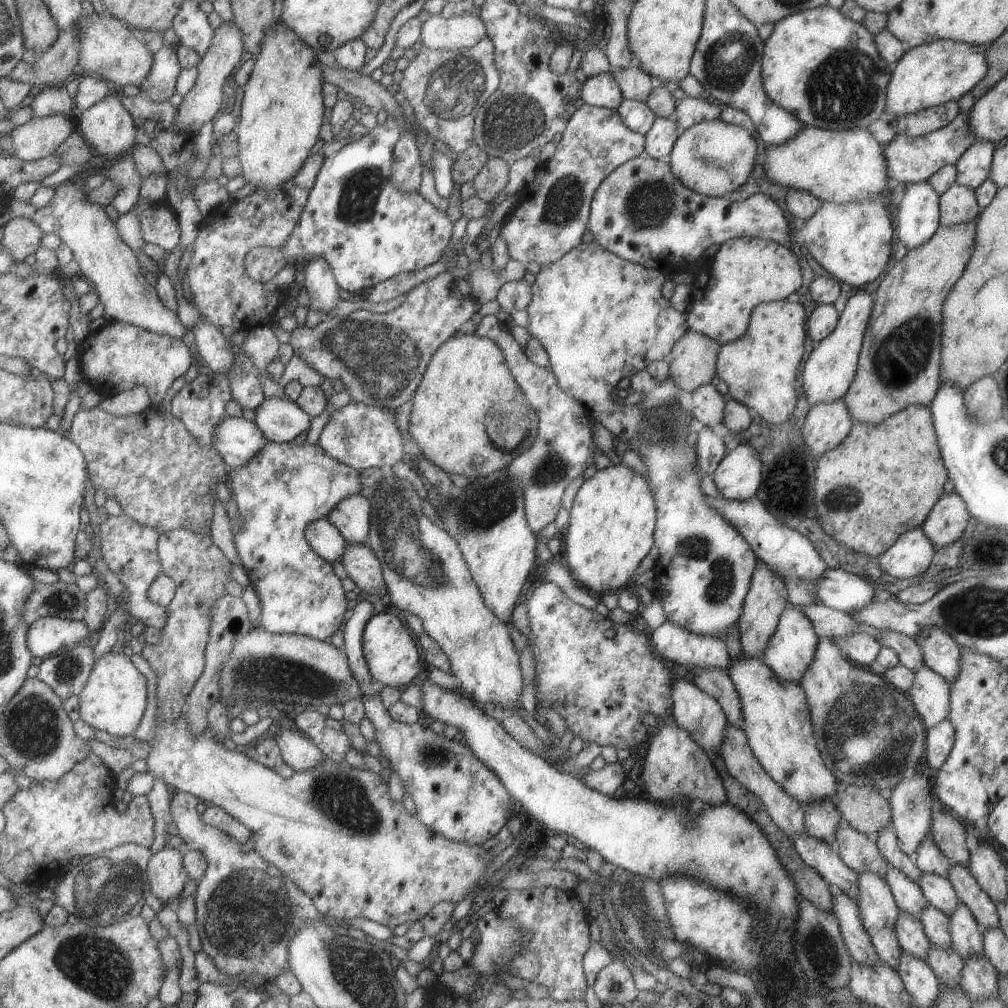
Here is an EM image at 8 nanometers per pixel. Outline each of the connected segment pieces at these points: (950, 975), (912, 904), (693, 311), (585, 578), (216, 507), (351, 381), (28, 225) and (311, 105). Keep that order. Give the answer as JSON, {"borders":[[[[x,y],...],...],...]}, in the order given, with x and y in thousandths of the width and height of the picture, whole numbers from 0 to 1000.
{"borders":[[[[923,938],[918,954],[938,979],[946,981],[952,978],[955,952],[944,940],[935,941]]],[[[882,857],[879,861],[877,873],[884,882],[885,891],[889,895],[890,901],[911,911],[916,900],[921,897],[912,878],[905,876],[899,869],[896,869],[894,865]]],[[[733,235],[720,238],[714,242],[708,254],[697,256],[691,261],[688,277],[685,282],[685,303],[679,310],[681,322],[714,342],[730,338],[739,331],[745,307],[750,302],[781,296],[795,284],[795,275],[789,253],[781,244],[754,236]]],[[[617,460],[592,467],[578,477],[563,506],[559,550],[572,581],[590,592],[623,582],[636,556],[649,540],[649,499],[649,492],[640,476]]],[[[212,493],[211,510],[207,519],[208,535],[228,559],[238,562],[239,557],[231,540],[229,522],[226,520],[226,516],[225,509],[219,499]]],[[[439,269],[411,284],[404,291],[401,300],[388,310],[370,311],[363,307],[354,307],[344,313],[322,314],[309,325],[293,323],[286,337],[286,341],[290,343],[291,354],[303,357],[319,374],[337,377],[351,400],[392,407],[408,396],[421,372],[424,360],[438,340],[449,333],[451,326],[476,305],[474,300],[455,291],[452,278],[451,274]]],[[[15,215],[5,222],[2,241],[19,260],[41,246],[41,238],[45,232],[47,231],[32,216]]],[[[277,18],[262,30],[257,52],[251,57],[251,67],[242,83],[238,116],[233,127],[236,141],[238,175],[251,183],[253,189],[268,189],[295,173],[309,145],[314,141],[320,117],[319,65],[310,48],[298,40]]]]}

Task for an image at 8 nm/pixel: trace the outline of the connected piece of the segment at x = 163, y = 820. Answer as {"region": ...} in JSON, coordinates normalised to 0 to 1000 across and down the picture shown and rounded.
{"region":[[[153,772],[150,784],[145,788],[151,811],[153,812],[153,833],[149,839],[151,845],[159,844],[166,840],[166,819],[171,815],[168,797],[171,784],[158,773]]]}

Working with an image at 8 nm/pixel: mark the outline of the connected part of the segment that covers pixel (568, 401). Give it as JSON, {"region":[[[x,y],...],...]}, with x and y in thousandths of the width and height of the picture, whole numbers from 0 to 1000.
{"region":[[[482,313],[470,322],[468,331],[485,336],[495,344],[507,373],[534,413],[531,437],[501,464],[507,473],[518,479],[523,522],[533,531],[542,520],[550,518],[556,505],[557,490],[564,482],[564,478],[588,460],[588,448],[594,445],[588,438],[588,431],[584,426],[585,409],[555,385],[546,367],[525,358],[519,350],[520,344],[508,334],[502,319],[497,319],[491,313]]]}

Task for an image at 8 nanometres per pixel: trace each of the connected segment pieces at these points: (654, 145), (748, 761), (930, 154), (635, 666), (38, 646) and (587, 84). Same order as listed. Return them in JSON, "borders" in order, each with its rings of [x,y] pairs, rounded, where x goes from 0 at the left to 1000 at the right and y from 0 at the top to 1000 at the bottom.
{"borders":[[[[651,116],[639,133],[639,149],[647,158],[663,163],[666,148],[674,133],[675,129],[668,118]]],[[[723,718],[720,720],[713,749],[719,757],[722,767],[737,782],[740,782],[747,790],[750,790],[755,795],[762,810],[779,826],[779,829],[785,831],[789,828],[793,829],[799,826],[798,804],[796,800],[788,792],[779,788],[777,783],[771,780],[758,765],[753,755],[747,750],[737,723],[730,723]]],[[[953,111],[941,123],[916,135],[905,136],[888,131],[880,143],[874,143],[880,173],[891,185],[919,180],[931,167],[945,164],[966,139],[960,130],[960,111]]],[[[541,575],[537,578],[530,579],[524,586],[522,595],[520,596],[521,603],[523,604],[523,611],[525,615],[526,628],[522,632],[522,639],[524,640],[525,647],[529,650],[532,685],[530,685],[530,695],[539,702],[547,702],[555,708],[561,715],[563,723],[566,724],[569,730],[576,732],[578,737],[590,737],[595,741],[604,738],[610,744],[616,742],[628,742],[642,734],[645,730],[646,724],[638,720],[636,711],[639,708],[648,708],[654,714],[661,710],[667,709],[667,692],[666,682],[667,678],[666,669],[663,667],[660,659],[656,657],[651,649],[648,653],[647,642],[642,637],[642,633],[635,627],[630,626],[623,617],[618,619],[608,618],[603,613],[598,613],[587,604],[581,604],[579,601],[569,598],[551,578],[546,578]]],[[[41,612],[30,621],[27,637],[33,651],[43,655],[77,640],[90,631],[84,616],[71,616],[61,612]]],[[[605,70],[575,76],[575,98],[589,106],[611,109],[617,100],[617,93]]]]}

